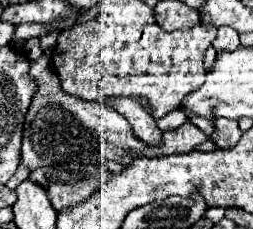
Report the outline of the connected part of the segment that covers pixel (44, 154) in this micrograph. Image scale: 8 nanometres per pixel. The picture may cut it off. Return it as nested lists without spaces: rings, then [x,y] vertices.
[[[46,55],[38,61],[30,63],[30,75],[38,81],[38,91],[32,99],[24,121],[24,139],[22,139],[22,163],[32,171],[36,167],[48,167],[64,161],[114,161],[120,165],[128,165],[138,155],[158,157],[158,155],[174,155],[174,153],[190,153],[200,143],[208,139],[204,131],[200,131],[192,123],[184,123],[178,129],[162,133],[162,145],[148,145],[136,139],[128,121],[114,109],[96,101],[82,101],[72,97],[60,89],[58,73]]]

